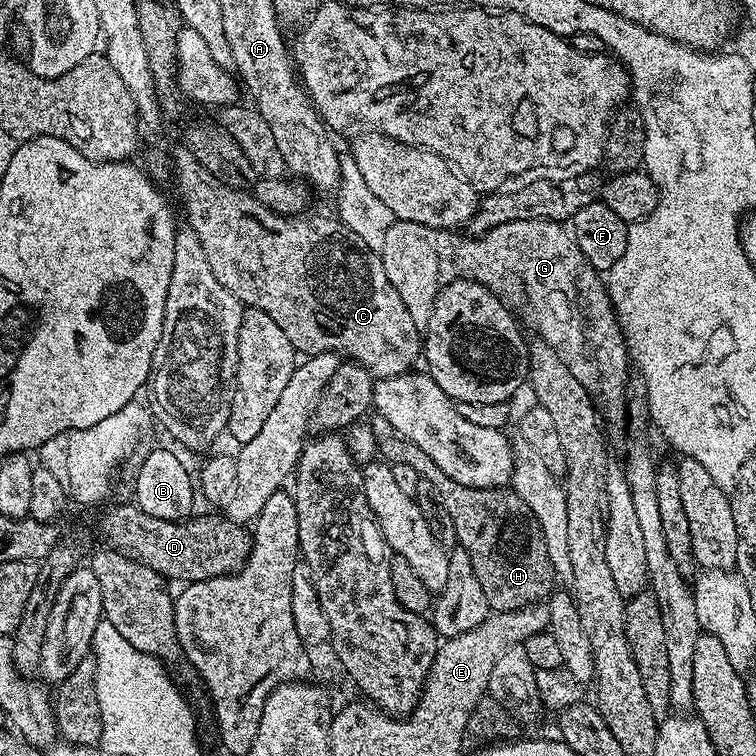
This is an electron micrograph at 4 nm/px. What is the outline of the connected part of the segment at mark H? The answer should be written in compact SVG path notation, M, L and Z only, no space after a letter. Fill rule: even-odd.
M379 414L373 415L367 421L367 425L374 434L376 451L383 463L410 466L420 475L421 480L430 482L434 485L434 490L438 490L438 498L442 498L442 506L446 506L446 511L450 513L450 518L454 521L456 543L466 550L466 554L470 554L470 562L474 564L474 574L478 574L478 582L482 582L482 590L486 593L486 602L492 612L513 612L531 608L539 605L553 591L554 573L550 558L546 554L546 542L542 538L539 528L535 526L519 528L516 525L520 520L522 505L515 492L507 487L462 486L462 482L454 482L454 478L442 474L442 470L434 463L434 458L430 458L430 454L425 454L418 447L418 442L410 442L410 438L406 438L406 434L398 434L398 430L394 430L394 425L386 422L386 418L382 418Z

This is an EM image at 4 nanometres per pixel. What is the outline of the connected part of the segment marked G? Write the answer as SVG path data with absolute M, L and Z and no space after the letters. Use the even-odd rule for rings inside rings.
M515 220L476 234L456 248L456 268L465 280L473 280L490 290L500 301L532 323L535 335L544 340L570 370L578 382L594 397L603 419L623 429L628 411L630 351L625 333L608 296L605 277L586 262L576 239L563 223L555 220Z

